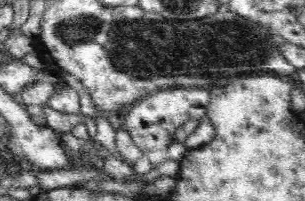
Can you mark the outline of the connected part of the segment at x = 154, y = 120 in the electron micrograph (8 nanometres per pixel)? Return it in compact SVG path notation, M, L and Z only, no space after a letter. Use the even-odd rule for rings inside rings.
M205 88L157 89L133 104L122 123L124 130L143 154L145 151L165 150L172 143L171 139L181 125L191 119L201 120L206 117L209 103L210 91Z

